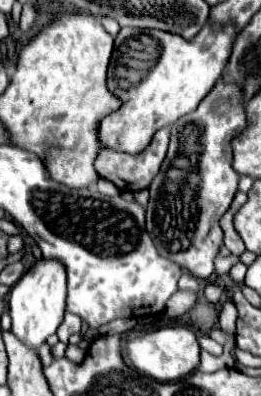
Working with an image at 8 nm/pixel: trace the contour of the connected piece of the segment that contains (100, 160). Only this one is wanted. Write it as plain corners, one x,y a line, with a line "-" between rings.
169,127
155,133
149,147
139,155
125,155
102,148
94,166
100,177
117,185
121,191
147,189
151,179
159,173
169,145

